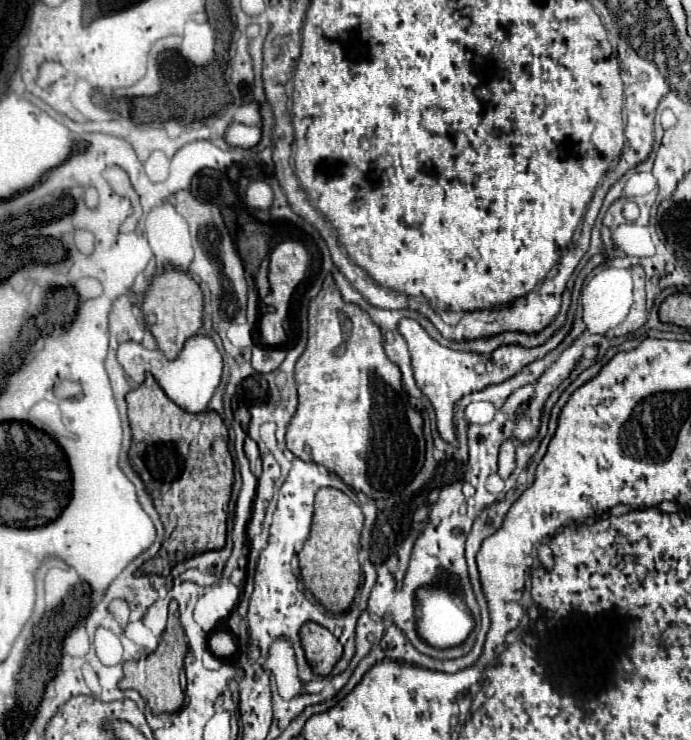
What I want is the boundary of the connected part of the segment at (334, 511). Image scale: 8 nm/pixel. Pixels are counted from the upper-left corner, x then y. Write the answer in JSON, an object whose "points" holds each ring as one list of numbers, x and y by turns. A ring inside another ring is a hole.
{"points":[[325,487,315,495,315,513,311,521,311,535,299,551,301,581,307,593,315,597,331,613,343,613,351,607,361,583,359,565,359,537,363,529,361,509,339,489]]}

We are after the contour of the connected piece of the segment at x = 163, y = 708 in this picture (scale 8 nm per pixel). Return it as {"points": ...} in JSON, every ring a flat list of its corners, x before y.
{"points":[[171,601,169,603,169,621,167,621,167,629,165,633,161,635,161,641,159,641,159,647,147,655,147,659,143,661,143,687,139,689,143,699,147,701,147,705,151,707,151,711,155,715,159,713,175,713,181,709,183,701,185,701,185,693,181,689,181,683,179,683,179,677,181,677,181,671,183,671,183,661,185,661,185,655,187,655,187,639,185,639,185,631,179,623,179,611,177,611,177,603]]}

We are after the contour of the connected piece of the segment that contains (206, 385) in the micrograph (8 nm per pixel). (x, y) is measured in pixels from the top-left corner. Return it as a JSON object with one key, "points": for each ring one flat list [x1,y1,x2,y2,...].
{"points":[[207,335,191,337,175,361,169,361,159,349,145,349,141,343,135,343,135,341,121,343,117,351,117,359,125,369,125,373,135,383,143,383,143,375,149,371,157,379,161,389,167,393,167,397,173,399,173,403,177,403,181,409,189,413,207,411,207,405,221,381,221,371,223,371,223,357,215,347,213,339]]}

